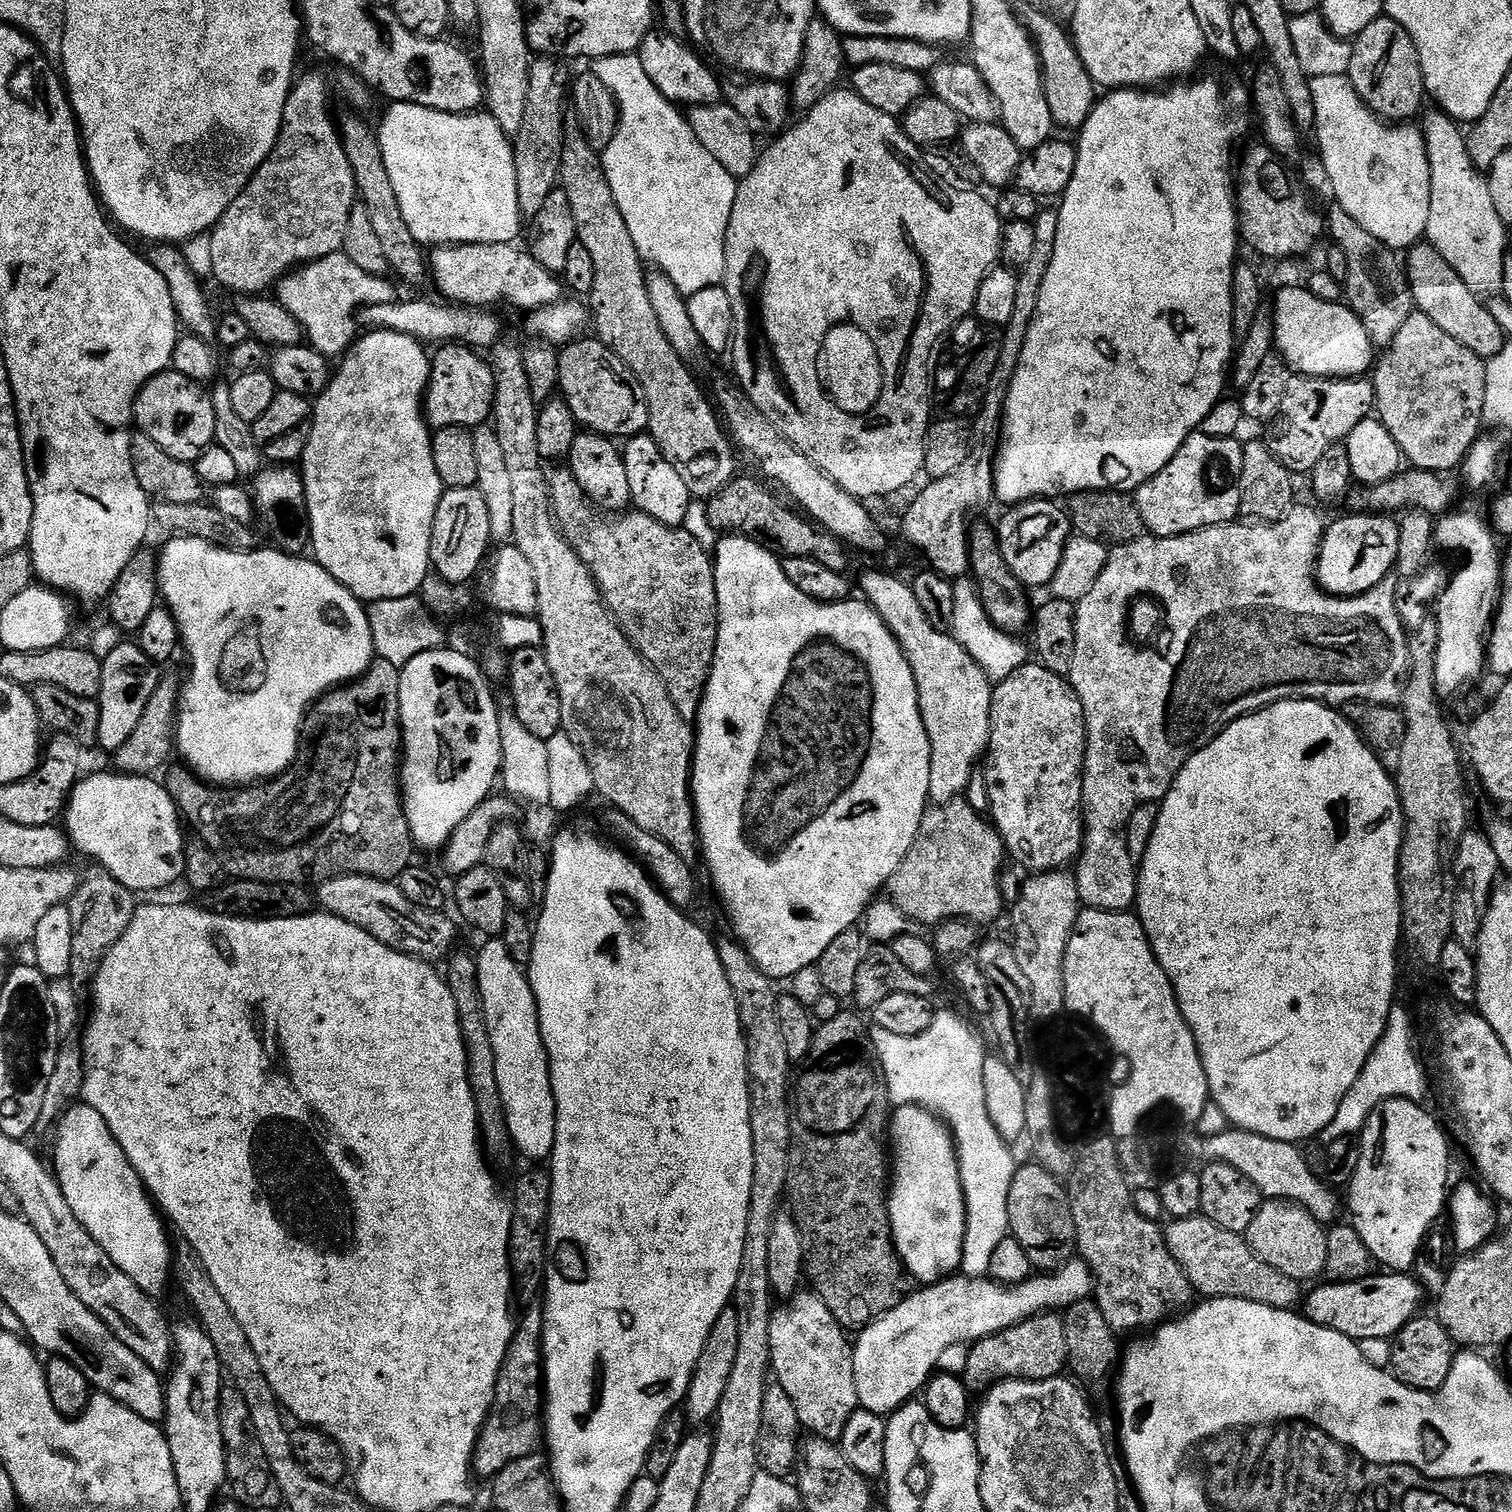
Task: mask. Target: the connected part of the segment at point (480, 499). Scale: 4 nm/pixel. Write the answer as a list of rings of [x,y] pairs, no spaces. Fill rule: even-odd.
[[[479,487],[447,489],[438,502],[432,527],[430,564],[435,575],[455,586],[474,579],[476,571],[484,564],[488,544],[492,543],[490,510],[487,509],[487,500]]]

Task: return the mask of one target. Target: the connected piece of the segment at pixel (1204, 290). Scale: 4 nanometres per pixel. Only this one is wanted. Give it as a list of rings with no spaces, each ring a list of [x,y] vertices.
[[[1216,76],[1216,77],[1214,77],[1214,78],[1213,78],[1213,80],[1204,80],[1204,81],[1202,81],[1202,82],[1201,82],[1201,84],[1188,84],[1188,83],[1192,83],[1192,82],[1176,82],[1176,83],[1173,83],[1173,84],[1172,84],[1172,85],[1171,85],[1171,86],[1168,86],[1168,87],[1165,87],[1165,88],[1164,88],[1164,89],[1163,89],[1163,91],[1164,91],[1164,90],[1165,90],[1165,92],[1164,92],[1164,93],[1162,93],[1162,94],[1161,94],[1161,96],[1159,96],[1159,94],[1158,94],[1158,93],[1159,93],[1159,91],[1156,91],[1156,90],[1148,90],[1148,91],[1144,91],[1144,90],[1137,90],[1137,89],[1135,89],[1135,88],[1122,88],[1122,89],[1119,89],[1119,90],[1112,90],[1112,91],[1109,91],[1109,92],[1108,92],[1108,93],[1107,93],[1107,95],[1105,95],[1105,96],[1108,96],[1108,97],[1106,97],[1106,98],[1105,98],[1105,100],[1104,100],[1104,97],[1103,97],[1103,98],[1100,98],[1100,99],[1097,99],[1097,102],[1096,102],[1096,107],[1095,107],[1095,108],[1093,108],[1093,109],[1092,109],[1092,113],[1091,113],[1091,114],[1090,114],[1090,118],[1089,118],[1089,119],[1088,119],[1088,121],[1086,121],[1086,122],[1085,122],[1085,123],[1084,123],[1084,127],[1083,127],[1083,128],[1081,128],[1081,129],[1079,129],[1079,132],[1078,132],[1078,136],[1080,136],[1080,140],[1079,140],[1079,139],[1078,139],[1078,147],[1077,147],[1077,150],[1076,150],[1076,169],[1075,169],[1075,170],[1074,170],[1074,178],[1070,178],[1070,186],[1069,186],[1069,187],[1068,187],[1068,188],[1067,188],[1067,189],[1065,189],[1065,191],[1064,191],[1064,192],[1063,192],[1063,195],[1062,195],[1062,199],[1061,199],[1061,200],[1060,200],[1060,201],[1059,201],[1059,203],[1060,203],[1060,202],[1061,202],[1061,204],[1058,204],[1058,211],[1059,211],[1059,214],[1060,214],[1060,217],[1059,217],[1059,218],[1058,218],[1058,238],[1057,238],[1057,239],[1056,239],[1056,241],[1055,241],[1055,242],[1054,242],[1054,258],[1050,258],[1050,270],[1046,270],[1046,278],[1045,278],[1045,279],[1044,279],[1044,281],[1043,281],[1043,282],[1042,282],[1042,286],[1041,286],[1041,287],[1040,287],[1040,293],[1039,293],[1039,294],[1038,294],[1038,306],[1037,306],[1037,307],[1036,307],[1036,309],[1035,309],[1035,310],[1034,310],[1034,318],[1033,318],[1033,319],[1032,319],[1032,321],[1031,321],[1031,322],[1030,322],[1030,330],[1029,330],[1029,331],[1028,331],[1028,333],[1027,333],[1027,334],[1026,334],[1026,342],[1025,342],[1025,343],[1024,343],[1024,345],[1023,345],[1023,346],[1022,346],[1022,354],[1021,354],[1021,355],[1020,355],[1020,357],[1019,357],[1019,358],[1018,358],[1018,366],[1017,366],[1017,367],[1016,367],[1016,369],[1015,369],[1015,370],[1014,370],[1014,378],[1013,378],[1013,379],[1012,379],[1012,381],[1011,381],[1011,382],[1010,382],[1010,386],[1009,386],[1009,387],[1008,387],[1008,401],[1007,401],[1007,403],[1005,403],[1005,404],[1004,404],[1004,426],[1003,426],[1003,429],[1002,429],[1002,439],[1001,439],[1001,441],[1000,441],[1000,447],[999,447],[999,449],[998,449],[998,459],[997,459],[997,462],[996,462],[996,495],[995,495],[995,499],[996,499],[996,500],[997,500],[997,501],[999,501],[999,500],[1001,500],[1001,502],[1002,502],[1002,503],[1004,503],[1004,506],[1015,506],[1015,505],[1017,505],[1017,504],[1025,504],[1025,502],[1026,502],[1026,501],[1027,501],[1027,500],[1035,500],[1035,499],[1037,499],[1037,498],[1060,498],[1060,497],[1056,497],[1056,496],[1060,496],[1060,495],[1062,495],[1062,494],[1063,494],[1063,492],[1068,492],[1068,493],[1067,493],[1067,494],[1075,494],[1075,493],[1078,493],[1078,492],[1098,492],[1098,491],[1101,491],[1101,490],[1107,490],[1107,491],[1109,491],[1109,492],[1123,492],[1123,493],[1125,493],[1125,494],[1132,494],[1132,493],[1135,493],[1135,491],[1136,491],[1136,489],[1138,489],[1138,488],[1141,488],[1141,487],[1142,487],[1142,485],[1143,485],[1143,484],[1145,484],[1145,482],[1146,482],[1146,481],[1148,481],[1148,479],[1149,479],[1149,478],[1151,478],[1151,477],[1152,477],[1152,476],[1153,476],[1153,475],[1154,475],[1154,474],[1158,474],[1158,473],[1159,473],[1159,472],[1161,472],[1161,470],[1162,470],[1162,469],[1163,469],[1163,468],[1165,468],[1165,466],[1167,466],[1167,465],[1168,465],[1168,463],[1170,463],[1170,461],[1171,461],[1171,460],[1173,460],[1173,459],[1174,459],[1174,458],[1175,458],[1175,457],[1176,457],[1176,455],[1177,455],[1177,454],[1178,454],[1178,450],[1179,450],[1179,449],[1180,449],[1180,448],[1181,448],[1181,446],[1182,446],[1182,445],[1183,445],[1183,444],[1184,444],[1184,443],[1185,443],[1185,442],[1186,442],[1186,438],[1187,438],[1187,437],[1188,437],[1188,436],[1190,436],[1190,435],[1192,435],[1192,433],[1193,433],[1193,432],[1195,432],[1195,431],[1197,431],[1197,429],[1199,429],[1199,428],[1200,428],[1200,427],[1201,427],[1201,425],[1203,425],[1203,423],[1204,423],[1204,419],[1205,419],[1205,418],[1206,418],[1206,414],[1210,414],[1210,410],[1211,410],[1211,409],[1212,409],[1212,407],[1213,407],[1213,406],[1215,406],[1215,405],[1216,405],[1216,404],[1217,404],[1217,402],[1218,402],[1218,401],[1220,401],[1220,400],[1221,400],[1221,399],[1222,399],[1222,397],[1223,397],[1223,396],[1224,396],[1224,395],[1225,395],[1225,392],[1224,392],[1224,380],[1225,380],[1225,384],[1226,384],[1226,377],[1227,377],[1227,376],[1228,376],[1228,375],[1229,375],[1229,372],[1230,372],[1230,365],[1231,365],[1231,364],[1232,364],[1232,363],[1233,363],[1233,360],[1234,360],[1234,344],[1233,344],[1233,348],[1232,348],[1232,340],[1233,340],[1233,341],[1234,341],[1234,333],[1233,333],[1233,330],[1232,330],[1232,274],[1233,274],[1233,272],[1235,272],[1235,271],[1236,271],[1236,266],[1237,266],[1237,263],[1238,263],[1238,257],[1236,257],[1236,247],[1238,247],[1238,246],[1239,246],[1239,247],[1241,247],[1241,244],[1242,244],[1242,240],[1241,240],[1241,237],[1240,237],[1240,221],[1239,221],[1239,219],[1238,219],[1238,213],[1237,213],[1237,211],[1236,211],[1236,201],[1235,201],[1235,199],[1234,199],[1234,160],[1233,160],[1233,164],[1232,164],[1232,151],[1234,151],[1234,150],[1235,150],[1235,148],[1236,148],[1236,143],[1238,143],[1238,142],[1239,142],[1239,140],[1240,140],[1240,139],[1242,139],[1242,138],[1243,138],[1243,136],[1244,136],[1244,135],[1246,135],[1246,134],[1247,134],[1247,132],[1248,132],[1248,112],[1249,112],[1249,116],[1250,116],[1250,92],[1249,92],[1249,89],[1248,89],[1248,88],[1247,88],[1247,87],[1246,87],[1246,84],[1243,84],[1243,82],[1242,82],[1242,81],[1240,81],[1240,80],[1235,80],[1235,78],[1234,78],[1234,77],[1232,77],[1232,76],[1228,76],[1228,77],[1226,77],[1226,78],[1225,78],[1225,80],[1223,80],[1223,78],[1222,78],[1222,77],[1220,77],[1220,76]]]

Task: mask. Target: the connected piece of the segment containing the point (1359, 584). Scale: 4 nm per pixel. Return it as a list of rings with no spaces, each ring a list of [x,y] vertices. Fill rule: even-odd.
[[[1388,514],[1364,515],[1368,516],[1344,516],[1324,529],[1320,560],[1316,563],[1316,579],[1329,596],[1360,596],[1389,579],[1391,572],[1388,571],[1397,567],[1399,523]]]

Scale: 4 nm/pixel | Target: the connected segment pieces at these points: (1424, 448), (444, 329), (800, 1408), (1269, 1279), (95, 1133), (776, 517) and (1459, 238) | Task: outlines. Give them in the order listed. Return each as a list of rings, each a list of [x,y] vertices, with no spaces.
[[[1413,310],[1402,322],[1402,330],[1394,334],[1394,342],[1379,353],[1371,373],[1372,389],[1376,395],[1375,415],[1400,447],[1400,454],[1413,469],[1421,472],[1449,474],[1463,465],[1468,451],[1476,445],[1485,427],[1486,364],[1474,350],[1466,350],[1455,338],[1450,338],[1426,314]]]
[[[405,300],[386,305],[374,305],[363,311],[362,320],[373,329],[385,328],[391,332],[401,332],[413,336],[421,342],[459,342],[476,350],[491,349],[500,336],[500,320],[491,316],[491,311],[467,306],[453,306],[451,303],[435,304],[432,300]]]
[[[800,1290],[780,1305],[770,1318],[771,1371],[774,1373],[775,1383],[780,1384],[786,1394],[790,1394],[790,1402],[794,1402],[794,1410],[801,1425],[811,1435],[833,1442],[839,1441],[842,1430],[846,1430],[846,1422],[850,1422],[860,1402],[854,1382],[853,1345],[844,1337],[845,1329],[836,1321],[826,1302],[822,1302],[815,1292]]]
[[[1203,1214],[1176,1218],[1171,1221],[1168,1229],[1163,1229],[1162,1238],[1168,1243],[1170,1254],[1182,1266],[1186,1278],[1192,1284],[1197,1293],[1201,1292],[1204,1298],[1242,1298],[1250,1302],[1265,1304],[1271,1308],[1295,1309],[1302,1300],[1301,1281],[1291,1280],[1286,1274],[1274,1270],[1274,1266],[1266,1266],[1256,1255],[1252,1253],[1247,1239],[1243,1235],[1222,1230],[1214,1221]]]
[[[76,1106],[60,1117],[60,1122],[54,1129],[54,1135],[56,1135],[56,1149],[52,1152],[53,1161],[51,1160],[51,1163],[54,1165],[54,1175],[60,1184],[62,1194],[66,1198],[66,1202],[70,1202],[70,1210],[78,1218],[78,1222],[82,1222],[82,1226],[94,1238],[94,1242],[98,1242],[98,1246],[102,1246],[102,1250],[106,1250],[106,1254],[112,1259],[114,1266],[118,1266],[118,1270],[126,1273],[149,1296],[153,1298],[159,1297],[159,1292],[168,1284],[168,1274],[170,1278],[170,1273],[174,1268],[174,1244],[172,1248],[171,1242],[168,1241],[168,1232],[164,1229],[164,1224],[166,1225],[165,1217],[158,1211],[157,1205],[154,1203],[148,1189],[144,1186],[144,1181],[141,1180],[140,1175],[134,1170],[134,1166],[126,1158],[122,1146],[114,1138],[114,1134],[110,1130],[110,1126],[106,1126],[106,1122],[102,1118],[102,1114],[98,1114],[98,1110],[87,1106]]]
[[[744,474],[737,475],[719,494],[707,501],[708,516],[713,526],[724,534],[739,534],[755,540],[757,544],[774,550],[781,558],[809,556],[822,562],[822,566],[830,566],[830,570],[844,572],[847,569],[849,552],[844,541],[825,532],[819,524],[805,518],[795,507],[787,508],[775,496],[777,493],[771,487],[757,480],[751,480]]]
[[[1442,111],[1427,112],[1422,116],[1430,158],[1430,222],[1426,240],[1450,262],[1474,295],[1489,298],[1504,286],[1504,258],[1510,252],[1509,229],[1498,218],[1498,210],[1494,210],[1485,173],[1470,158],[1465,133],[1460,133],[1461,125]]]

